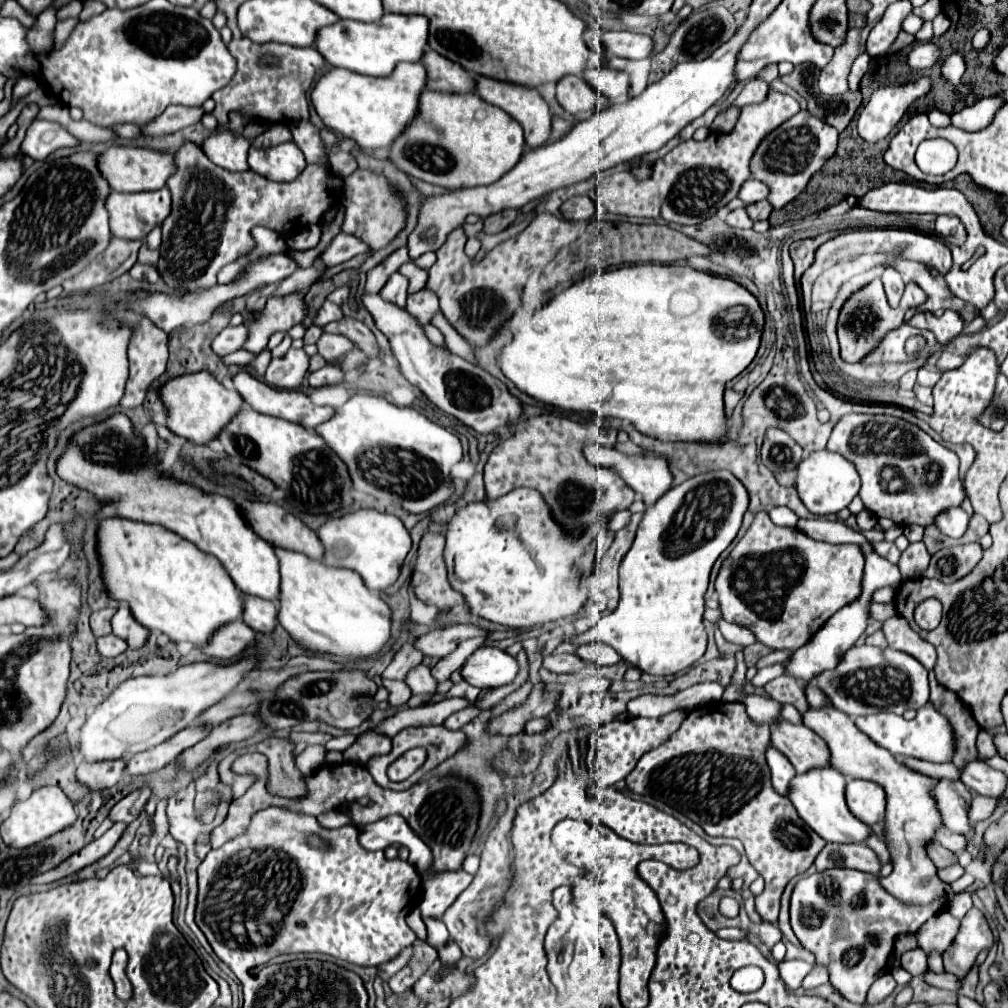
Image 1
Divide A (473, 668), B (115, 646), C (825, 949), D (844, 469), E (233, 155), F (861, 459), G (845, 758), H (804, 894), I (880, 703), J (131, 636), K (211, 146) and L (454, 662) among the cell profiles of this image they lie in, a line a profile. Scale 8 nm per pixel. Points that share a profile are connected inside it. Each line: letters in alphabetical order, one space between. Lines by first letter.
A
B
C H
D
E K
F
G
I
J
L

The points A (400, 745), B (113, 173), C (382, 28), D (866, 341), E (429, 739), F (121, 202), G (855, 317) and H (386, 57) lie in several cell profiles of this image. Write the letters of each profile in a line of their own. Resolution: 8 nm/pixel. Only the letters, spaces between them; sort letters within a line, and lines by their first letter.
A E
B
C H
D G
F

